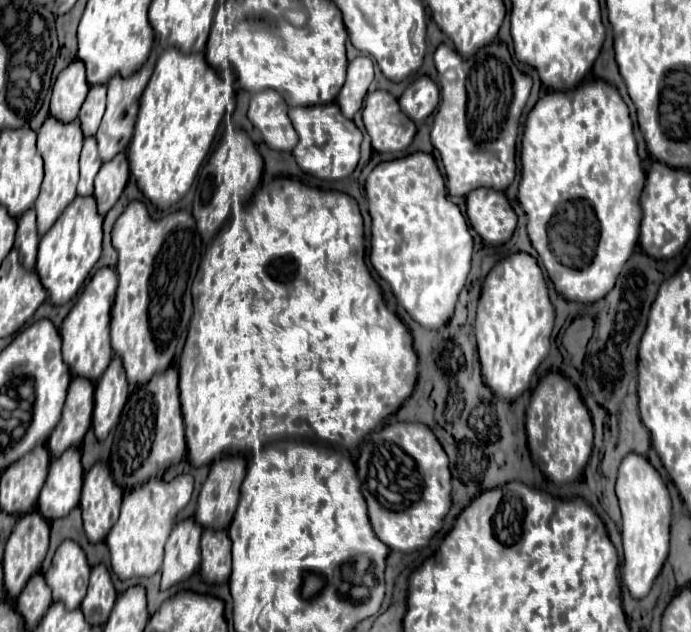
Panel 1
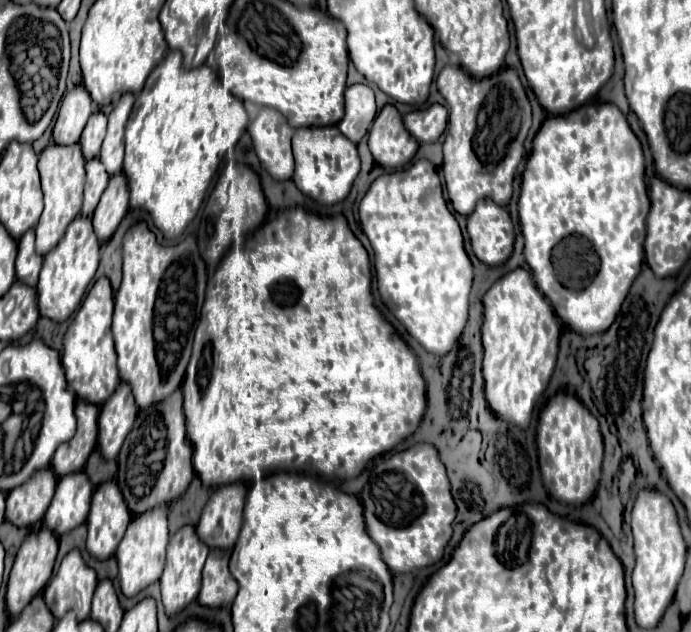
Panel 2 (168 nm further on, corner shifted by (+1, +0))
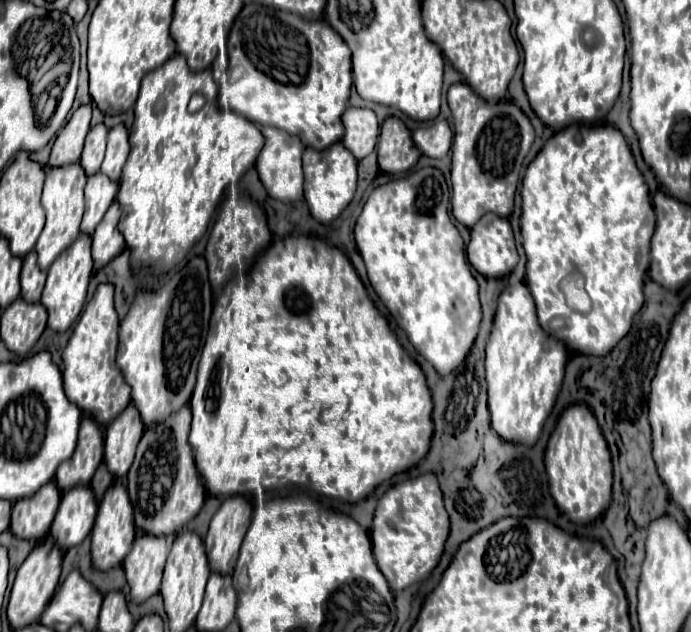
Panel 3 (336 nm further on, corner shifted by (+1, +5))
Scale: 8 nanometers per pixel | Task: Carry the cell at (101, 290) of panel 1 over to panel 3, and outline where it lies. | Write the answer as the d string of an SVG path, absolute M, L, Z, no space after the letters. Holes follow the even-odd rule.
M101 283L79 315L71 339L63 351L63 381L67 399L79 405L85 415L93 415L101 425L107 425L107 421L117 417L123 411L123 405L131 401L131 387L125 383L119 367L115 365L117 327L119 317L113 307L113 285Z

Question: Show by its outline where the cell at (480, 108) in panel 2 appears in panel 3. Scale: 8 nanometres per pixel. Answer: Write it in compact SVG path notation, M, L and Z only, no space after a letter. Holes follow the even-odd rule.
M453 83L449 87L447 103L455 127L451 147L451 205L455 219L465 227L473 227L485 211L509 217L521 165L535 139L527 115L515 105L515 101L485 101L465 83Z

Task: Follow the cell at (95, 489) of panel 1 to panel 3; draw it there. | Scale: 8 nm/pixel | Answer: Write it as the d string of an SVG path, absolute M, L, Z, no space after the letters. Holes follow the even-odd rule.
M121 483L111 485L101 503L99 503L99 511L97 511L97 519L91 531L91 553L93 553L93 565L101 571L107 571L115 565L121 565L123 557L129 553L131 543L137 535L137 527L133 523L133 513L131 513L131 503L127 501L127 489Z

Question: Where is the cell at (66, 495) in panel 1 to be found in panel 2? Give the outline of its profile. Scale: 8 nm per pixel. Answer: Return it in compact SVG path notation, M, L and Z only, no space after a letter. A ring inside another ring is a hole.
M83 472L59 478L53 502L45 514L43 524L55 536L63 536L75 530L77 526L85 524L91 506L91 494L93 494L93 484Z

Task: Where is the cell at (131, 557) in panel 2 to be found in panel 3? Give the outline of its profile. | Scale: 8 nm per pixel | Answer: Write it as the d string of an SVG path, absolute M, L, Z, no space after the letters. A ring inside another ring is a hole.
M137 535L129 555L123 559L127 583L131 587L131 599L143 603L147 597L159 591L165 559L169 553L169 537L165 535Z

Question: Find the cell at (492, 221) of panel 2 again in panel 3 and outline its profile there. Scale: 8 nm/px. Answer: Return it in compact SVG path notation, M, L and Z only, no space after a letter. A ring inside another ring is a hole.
M485 213L471 227L467 257L471 265L485 277L509 275L519 261L509 219L495 213Z

